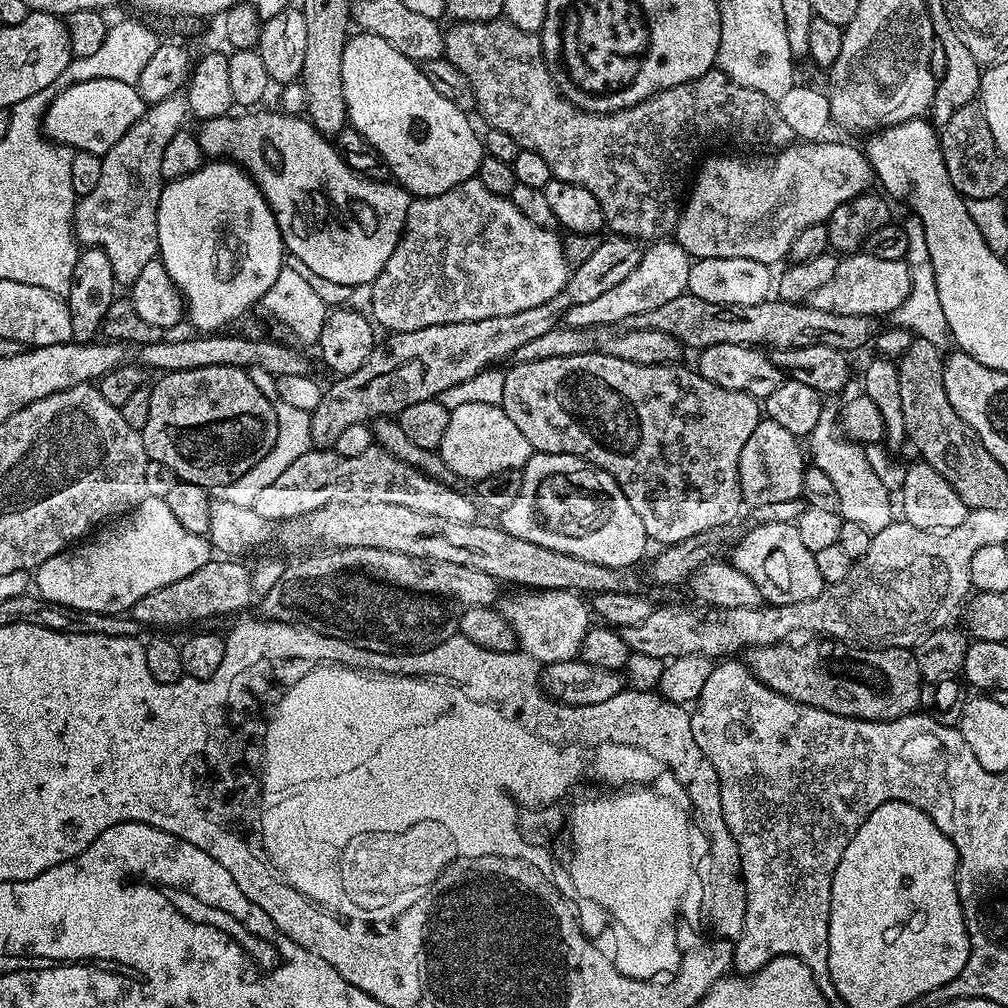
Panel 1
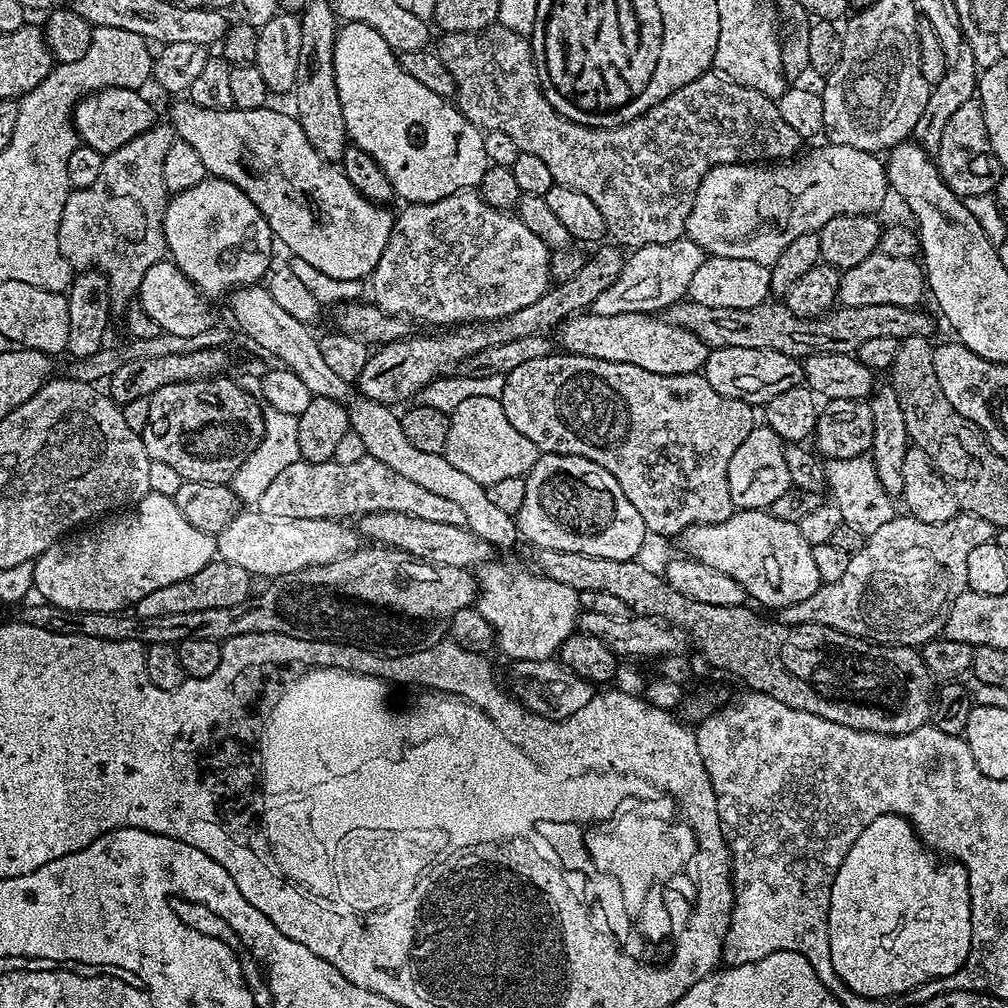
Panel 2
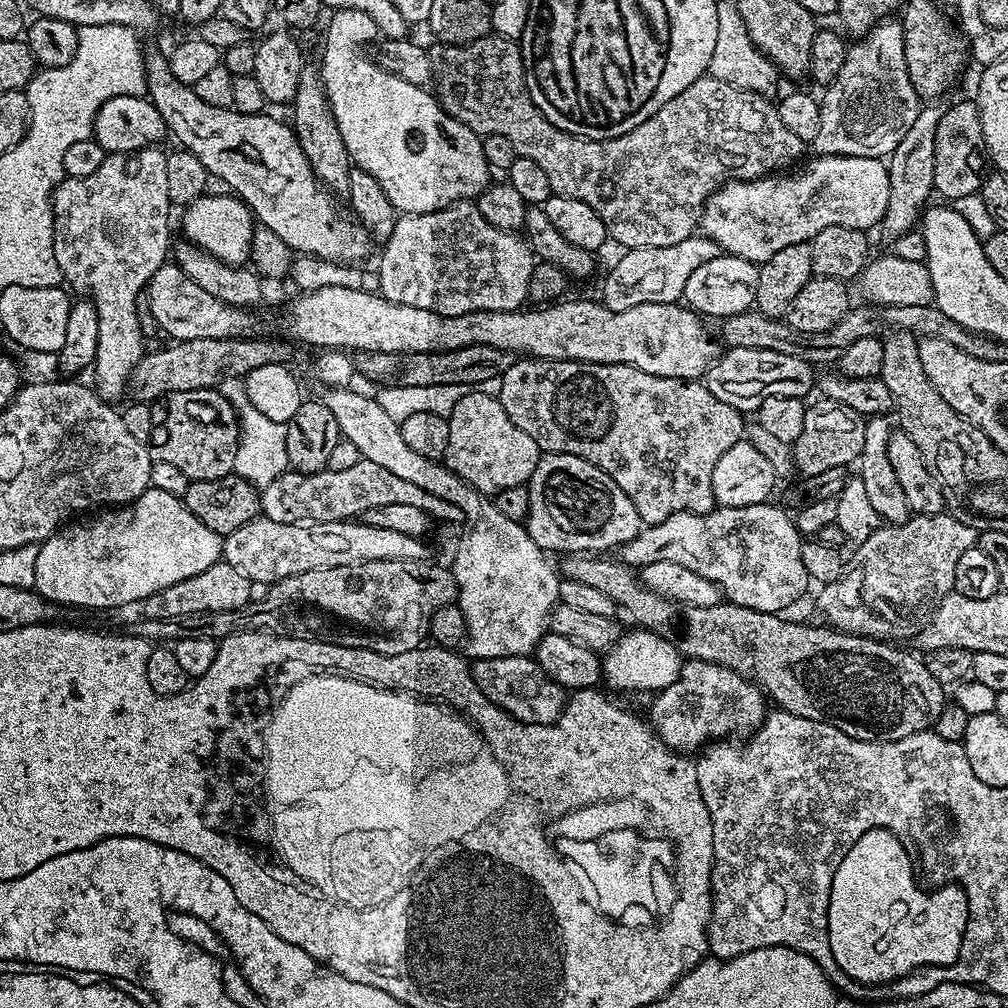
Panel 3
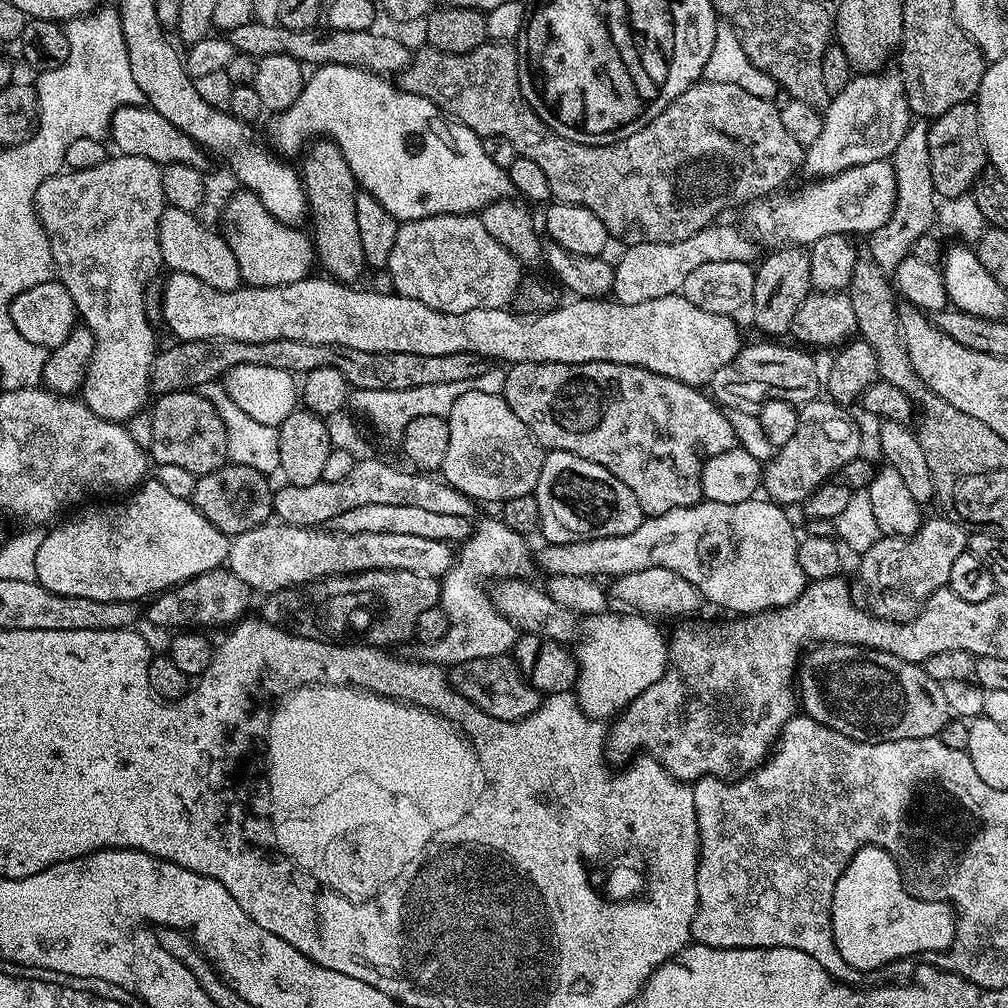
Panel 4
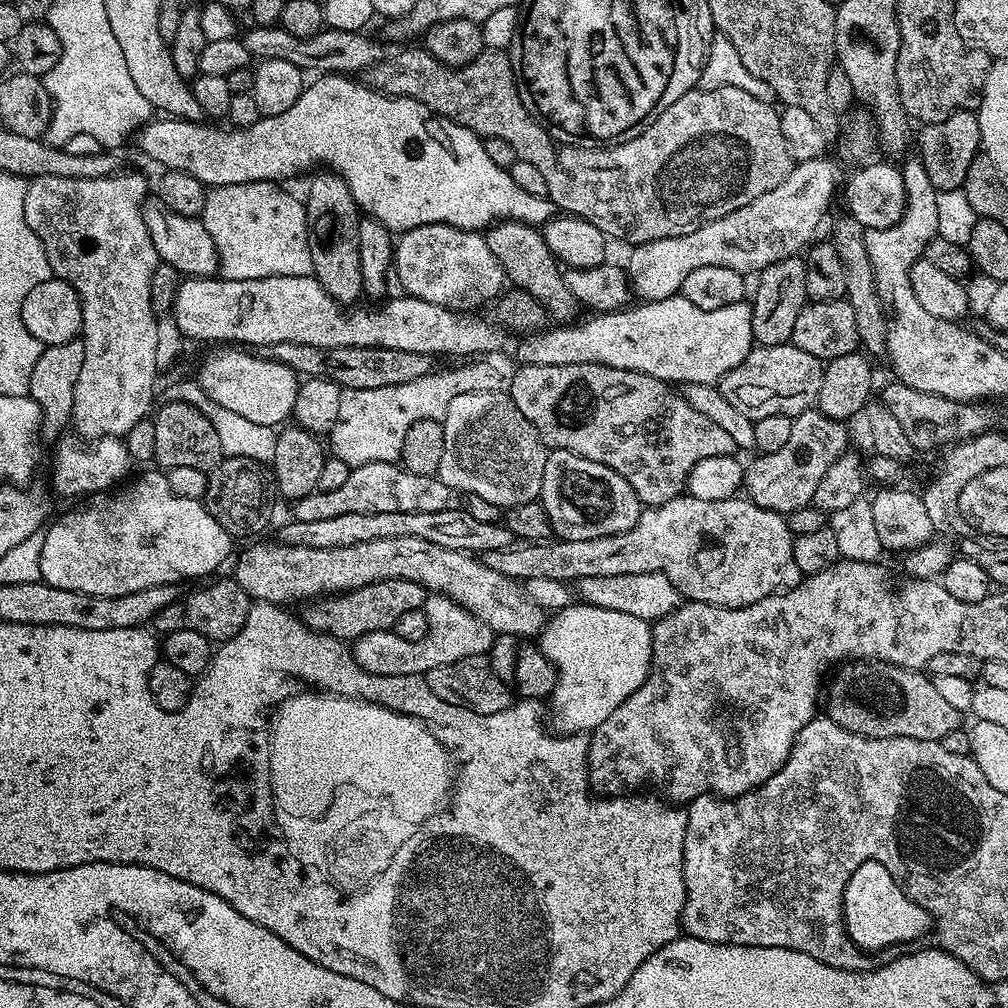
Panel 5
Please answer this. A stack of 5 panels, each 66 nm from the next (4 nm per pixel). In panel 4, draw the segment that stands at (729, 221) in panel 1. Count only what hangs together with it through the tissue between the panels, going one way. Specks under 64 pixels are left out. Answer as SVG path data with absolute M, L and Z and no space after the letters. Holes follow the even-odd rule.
M888 160L866 162L862 166L842 170L837 176L826 176L810 183L792 196L776 192L749 201L743 209L743 227L747 235L761 245L776 240L774 243L811 246L826 234L871 234L886 226L896 205L896 171Z

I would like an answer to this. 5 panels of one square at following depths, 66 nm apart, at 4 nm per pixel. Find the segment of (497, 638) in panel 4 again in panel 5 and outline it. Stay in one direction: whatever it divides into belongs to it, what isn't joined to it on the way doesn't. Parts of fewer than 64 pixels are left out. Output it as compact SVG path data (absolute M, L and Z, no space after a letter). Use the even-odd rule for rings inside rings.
M425 595L423 610L428 622L428 633L426 638L422 638L422 642L406 642L406 638L398 638L394 630L374 630L351 641L352 657L372 674L424 676L434 670L434 666L447 666L448 663L458 662L462 658L491 653L494 639L492 628L449 596Z

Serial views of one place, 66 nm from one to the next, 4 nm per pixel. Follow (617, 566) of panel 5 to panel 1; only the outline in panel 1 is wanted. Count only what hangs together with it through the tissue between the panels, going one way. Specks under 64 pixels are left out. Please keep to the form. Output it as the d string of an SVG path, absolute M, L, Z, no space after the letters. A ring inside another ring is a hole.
M795 523L779 524L752 524L749 532L737 539L730 552L730 562L754 586L758 586L761 597L769 605L793 604L794 602L807 602L810 598L818 598L825 588L822 574L818 574L816 554L806 550L802 537L798 534Z

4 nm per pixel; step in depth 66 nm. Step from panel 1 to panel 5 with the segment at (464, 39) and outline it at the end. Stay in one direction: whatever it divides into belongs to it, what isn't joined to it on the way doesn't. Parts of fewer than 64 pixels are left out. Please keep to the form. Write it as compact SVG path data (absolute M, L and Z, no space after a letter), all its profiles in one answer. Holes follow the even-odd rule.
M423 46L404 48L401 52L394 53L393 56L392 53L385 55L383 60L365 69L362 72L362 80L368 87L376 92L383 92L385 96L401 96L407 100L422 102L437 116L442 116L445 120L454 122L463 128L469 128L471 132L476 133L481 138L493 136L510 142L516 151L516 159L530 162L533 166L538 166L538 170L542 170L548 187L547 197L561 213L580 216L584 220L594 222L594 226L598 226L598 230L602 230L604 236L611 238L613 241L625 240L628 246L654 242L658 238L678 238L682 234L690 234L701 228L706 222L722 218L727 212L733 212L742 206L746 206L746 202L754 202L754 198L758 198L758 194L766 194L766 190L774 190L774 186L778 186L778 182L785 180L794 167L790 146L782 134L780 112L771 104L758 102L758 98L746 94L746 90L738 90L738 86L722 86L714 90L706 90L697 86L692 91L682 94L682 98L678 98L678 102L674 102L674 106L666 106L666 110L662 110L662 114L658 114L656 121L638 138L630 138L630 142L624 142L622 145L610 144L602 148L576 148L572 144L557 144L552 139L552 135L528 113L522 98L518 94L512 57L504 50L485 50L481 56L474 58L474 62L470 62L461 68L451 68L442 62L438 62L438 58L431 56Z

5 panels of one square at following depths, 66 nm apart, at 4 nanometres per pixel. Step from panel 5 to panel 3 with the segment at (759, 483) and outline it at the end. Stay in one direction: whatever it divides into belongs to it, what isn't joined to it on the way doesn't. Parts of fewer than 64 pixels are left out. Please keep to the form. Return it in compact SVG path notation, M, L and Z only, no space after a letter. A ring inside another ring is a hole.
M817 399L817 404L806 407L806 422L802 424L802 434L794 445L795 471L811 478L822 474L824 470L836 466L849 467L859 461L866 442L866 417L842 402Z

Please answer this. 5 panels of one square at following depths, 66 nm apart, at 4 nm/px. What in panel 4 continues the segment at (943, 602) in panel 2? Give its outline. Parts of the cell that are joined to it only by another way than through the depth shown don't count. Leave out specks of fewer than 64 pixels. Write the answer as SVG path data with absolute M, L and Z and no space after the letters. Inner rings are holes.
M925 519L917 532L909 536L881 536L859 557L863 603L873 616L901 622L913 620L924 603L947 585L954 561L967 549L969 538L963 523L947 519Z

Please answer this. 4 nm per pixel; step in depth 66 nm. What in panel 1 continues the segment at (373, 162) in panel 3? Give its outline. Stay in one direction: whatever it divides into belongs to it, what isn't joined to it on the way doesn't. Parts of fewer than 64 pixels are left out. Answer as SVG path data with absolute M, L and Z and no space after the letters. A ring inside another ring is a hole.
M360 30L355 34L349 35L346 46L342 50L342 90L344 91L346 106L348 107L348 124L356 128L358 134L362 134L362 138L366 138L366 142L370 142L370 146L374 146L374 150L378 150L381 161L387 166L391 179L399 184L400 187L405 188L413 197L446 194L446 190L473 179L479 173L480 162L484 159L486 153L481 137L478 132L476 136L471 122L468 121L469 113L460 109L456 102L442 98L442 95L438 94L434 87L430 86L430 81L426 78L426 74L423 73L421 65L415 60L406 58L406 54L398 54L398 50L394 50L394 46L390 46L390 42L385 42L383 38L378 38L378 34L370 34Z

